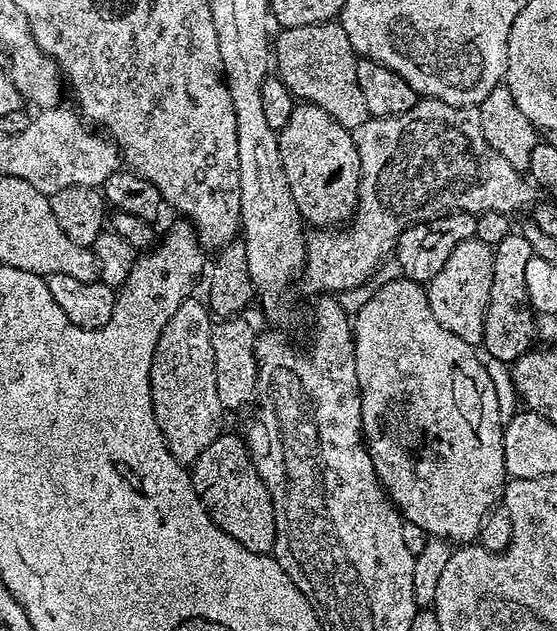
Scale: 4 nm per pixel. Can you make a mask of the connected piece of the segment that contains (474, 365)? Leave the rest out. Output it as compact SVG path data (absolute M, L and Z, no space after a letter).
M399 279L388 281L380 290L373 292L369 301L354 315L354 336L356 339L356 370L360 384L360 402L362 403L363 440L370 459L374 463L376 477L384 487L401 518L410 523L418 523L422 531L433 538L444 538L449 543L472 543L479 538L480 524L488 510L501 500L506 484L504 472L504 426L498 415L498 398L494 395L494 383L490 383L490 375L486 375L486 367L481 354L470 343L458 339L451 331L446 331L438 319L434 319L434 311L430 311L430 303L425 286L418 281Z

